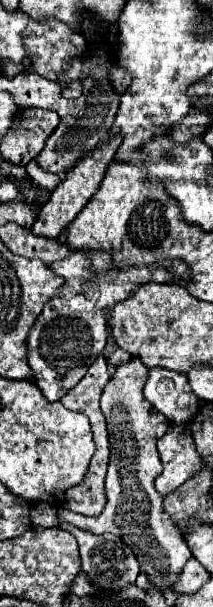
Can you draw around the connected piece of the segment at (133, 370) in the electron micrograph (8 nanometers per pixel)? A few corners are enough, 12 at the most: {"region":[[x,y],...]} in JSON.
{"region":[[132,358],[102,392],[108,502],[58,520],[122,536],[166,590],[192,556],[162,510],[156,440],[168,420],[142,394]]}

